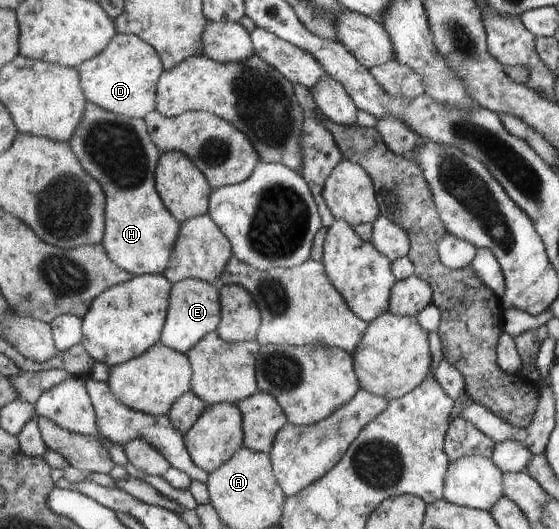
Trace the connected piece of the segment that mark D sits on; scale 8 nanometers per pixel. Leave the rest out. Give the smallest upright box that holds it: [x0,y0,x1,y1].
[76,32,165,119]

